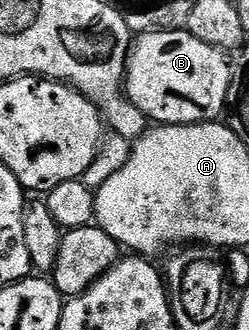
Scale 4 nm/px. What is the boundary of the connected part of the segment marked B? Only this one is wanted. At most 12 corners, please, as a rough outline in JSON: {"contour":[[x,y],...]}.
{"contour":[[186,29],[131,40],[126,94],[153,124],[225,114],[229,56]]}

